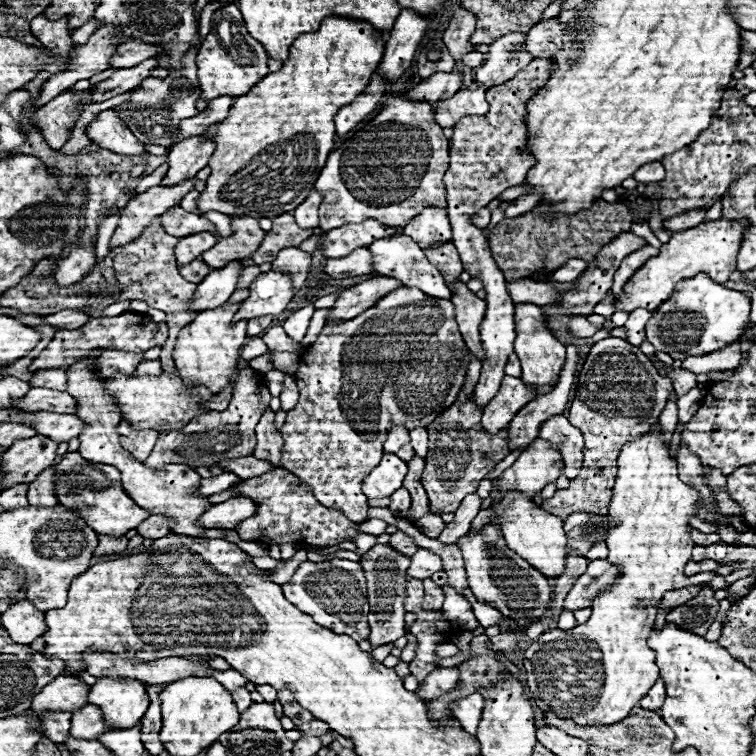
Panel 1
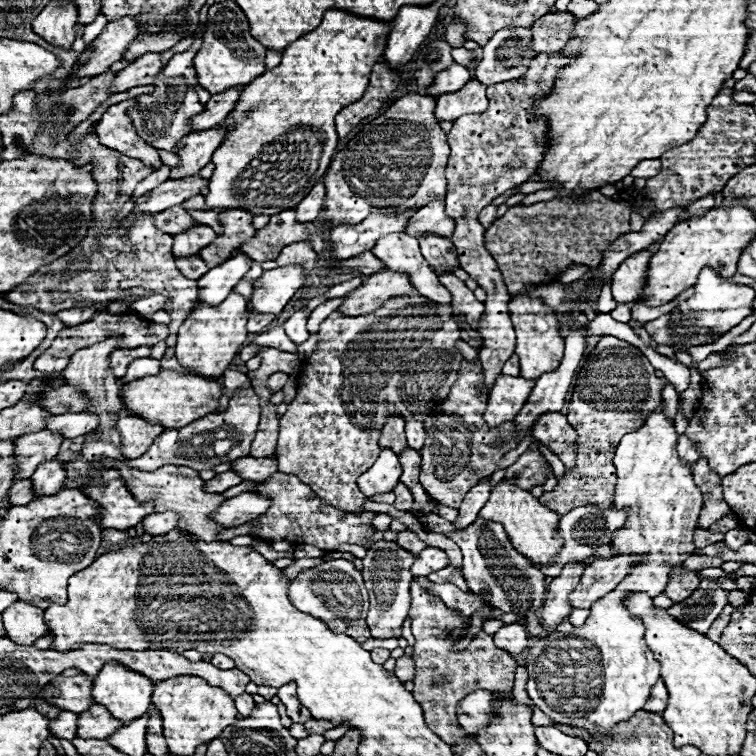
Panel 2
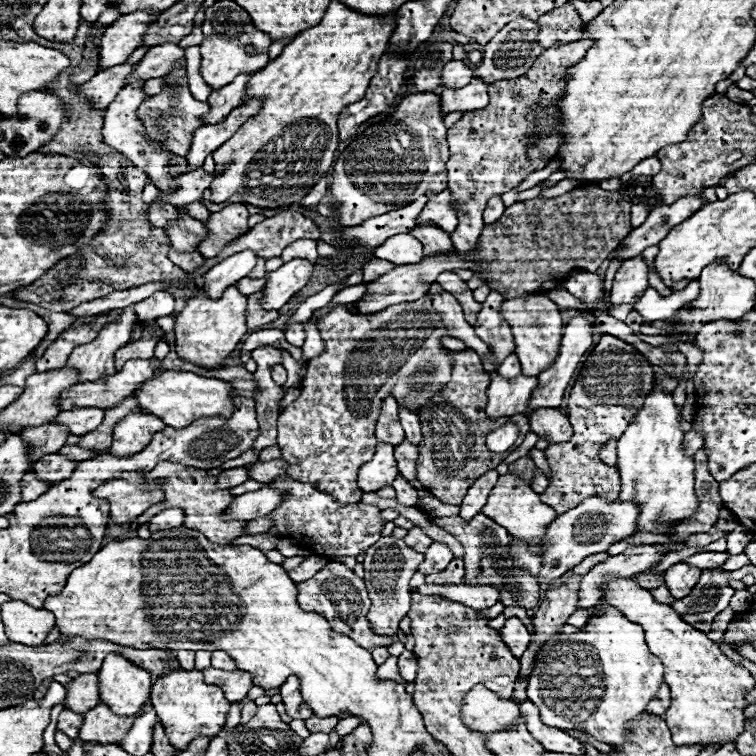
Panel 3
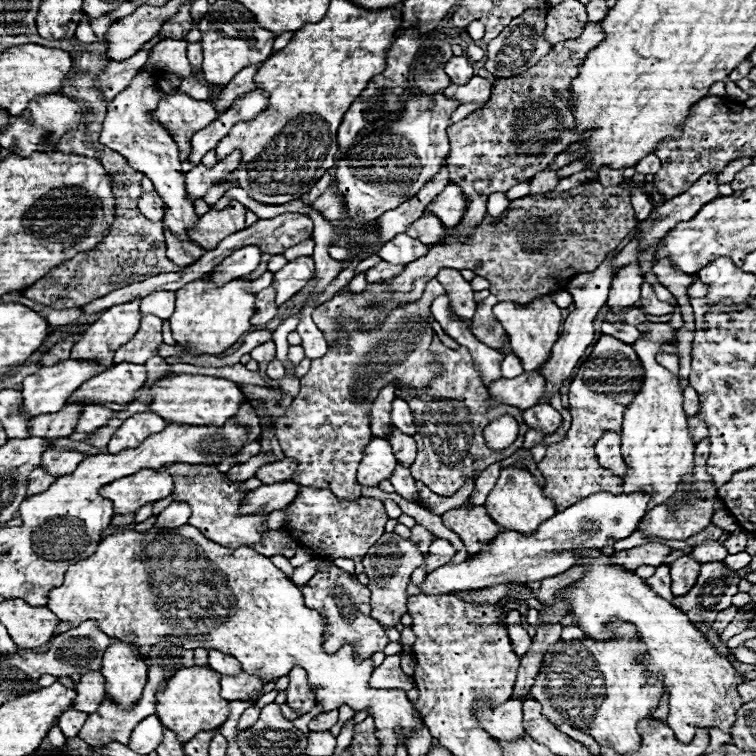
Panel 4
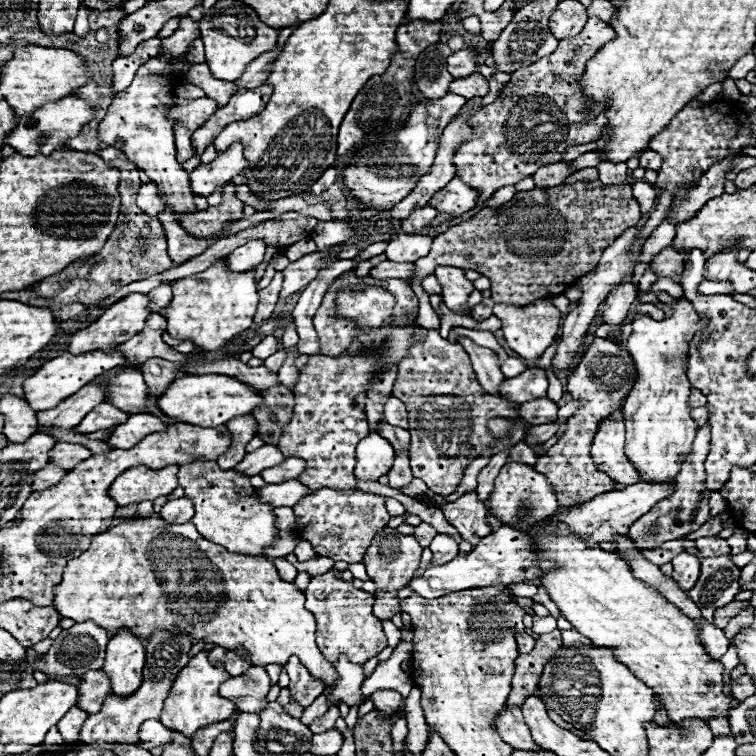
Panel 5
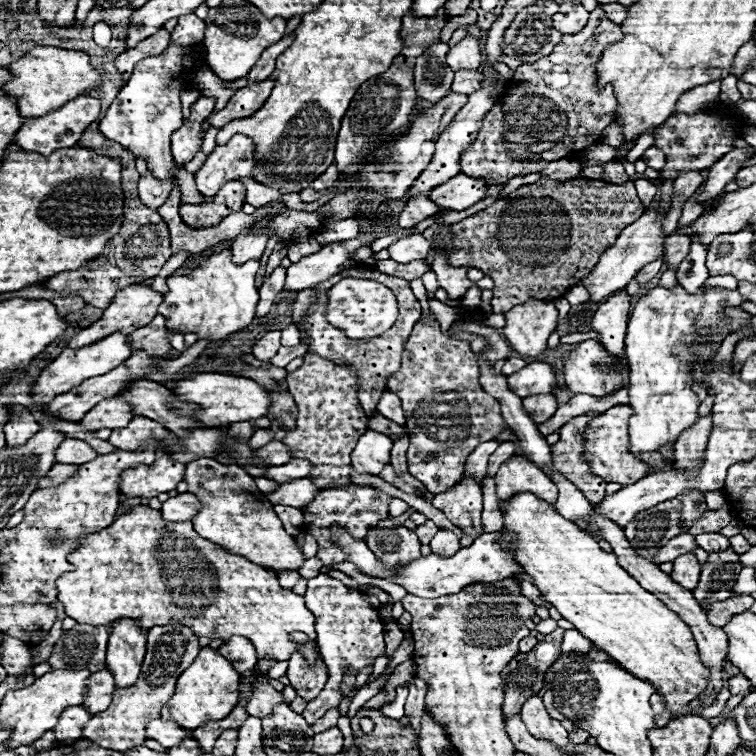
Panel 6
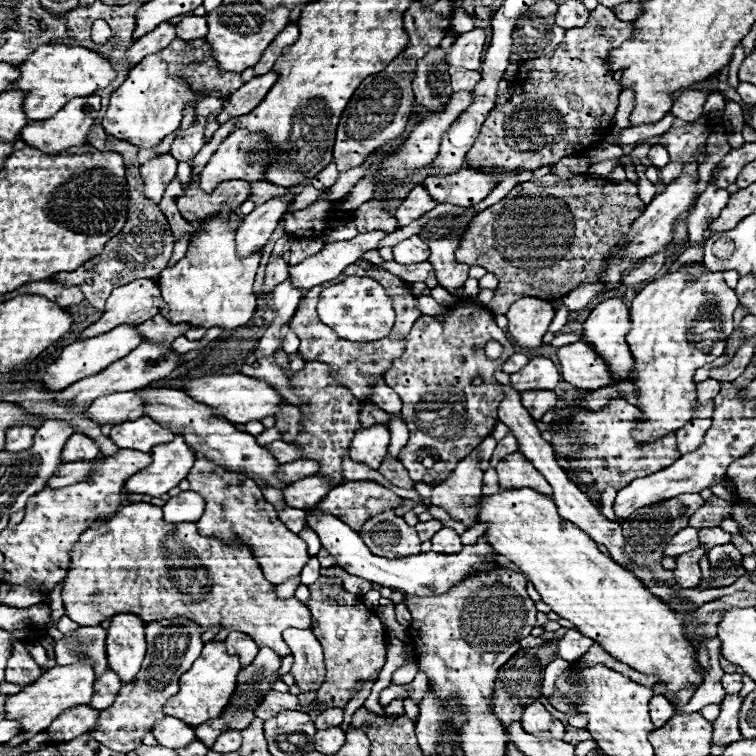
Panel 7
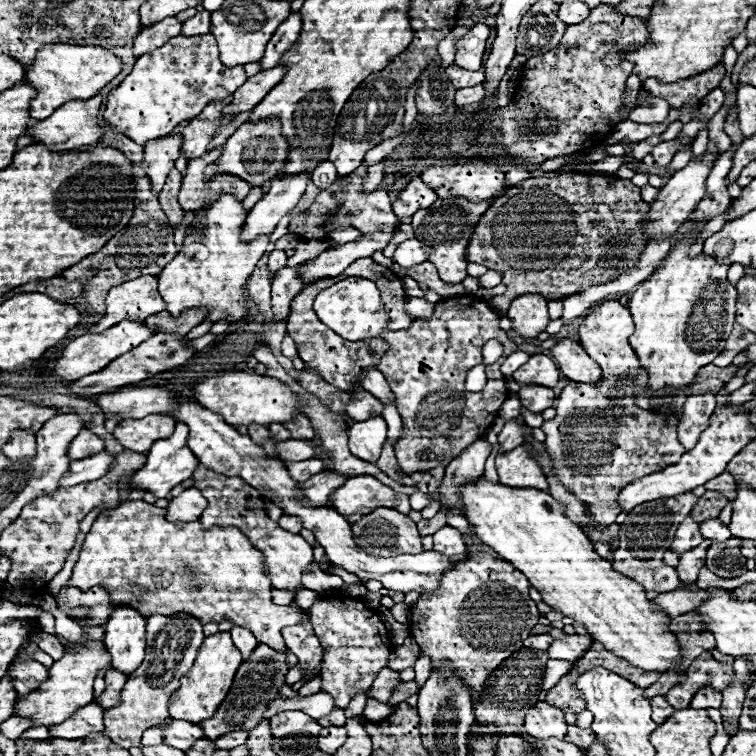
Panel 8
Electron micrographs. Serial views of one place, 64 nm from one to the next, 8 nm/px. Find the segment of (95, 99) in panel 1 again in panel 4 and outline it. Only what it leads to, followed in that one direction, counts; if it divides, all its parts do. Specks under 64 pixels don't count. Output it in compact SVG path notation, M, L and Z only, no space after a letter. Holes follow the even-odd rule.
M160 40L144 64L144 70L156 74L176 74L186 78L190 74L190 64L186 58L188 42L182 40Z

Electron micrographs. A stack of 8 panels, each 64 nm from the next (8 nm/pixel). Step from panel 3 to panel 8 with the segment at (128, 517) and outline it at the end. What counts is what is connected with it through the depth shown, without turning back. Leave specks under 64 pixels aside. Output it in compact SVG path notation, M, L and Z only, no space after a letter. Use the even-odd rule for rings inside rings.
M178 422L174 434L168 440L154 442L147 454L148 462L146 462L146 466L142 470L138 470L136 474L132 474L130 488L132 490L152 492L156 498L166 498L174 486L178 486L180 482L188 480L192 476L192 472L194 472L194 468L196 468L198 462L196 462L196 456L192 454L192 450L188 450L187 436L188 426L184 426L182 422Z

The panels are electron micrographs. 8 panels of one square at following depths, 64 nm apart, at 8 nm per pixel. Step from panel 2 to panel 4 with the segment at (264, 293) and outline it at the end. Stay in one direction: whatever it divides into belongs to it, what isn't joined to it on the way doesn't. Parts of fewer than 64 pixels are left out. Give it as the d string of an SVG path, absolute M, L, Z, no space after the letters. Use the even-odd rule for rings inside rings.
M310 256L296 258L288 262L282 270L274 272L274 280L272 280L272 286L276 288L274 304L282 306L288 298L300 292L312 276L314 276L314 262Z

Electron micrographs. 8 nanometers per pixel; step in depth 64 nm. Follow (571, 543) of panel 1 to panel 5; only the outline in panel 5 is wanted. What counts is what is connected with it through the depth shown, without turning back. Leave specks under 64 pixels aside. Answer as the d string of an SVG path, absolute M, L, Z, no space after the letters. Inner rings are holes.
M640 482L640 484L632 484L624 490L598 494L596 498L572 508L570 512L554 514L552 518L556 518L556 522L564 522L566 526L572 526L572 530L576 530L576 536L584 538L584 542L592 542L592 546L600 546L602 542L612 542L612 538L616 534L628 534L628 530L630 530L632 522L636 522L636 518L640 518L656 502L668 498L676 488L676 484L668 486L668 484ZM502 526L494 530L490 536L482 538L480 544L466 556L456 556L448 564L434 566L430 564L420 578L412 578L408 586L424 596L424 598L440 598L440 594L450 594L456 590L468 590L472 586L496 586L496 584L510 584L510 582L526 582L536 580L544 570L552 570L554 562L536 562L532 554L532 538L522 530L514 530L510 526Z

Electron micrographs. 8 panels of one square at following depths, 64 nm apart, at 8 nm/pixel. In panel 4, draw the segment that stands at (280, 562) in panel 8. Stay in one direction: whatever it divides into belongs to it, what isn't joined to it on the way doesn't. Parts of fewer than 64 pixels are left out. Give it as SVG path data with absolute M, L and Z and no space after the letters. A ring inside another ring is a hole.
M164 464L160 470L168 470L174 480L174 502L186 502L192 510L188 524L196 526L208 540L228 546L228 548L240 548L240 546L252 546L254 542L262 540L266 514L258 516L238 516L240 502L246 496L246 492L238 492L240 484L230 482L222 472L218 472L216 466L202 466L202 464Z

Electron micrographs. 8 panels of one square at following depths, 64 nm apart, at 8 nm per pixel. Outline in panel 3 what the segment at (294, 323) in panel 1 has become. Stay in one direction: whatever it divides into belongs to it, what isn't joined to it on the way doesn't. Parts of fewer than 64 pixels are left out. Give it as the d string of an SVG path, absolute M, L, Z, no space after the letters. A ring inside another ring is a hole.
M296 322L296 324L290 324L290 326L288 326L288 330L286 330L286 340L288 340L290 344L302 346L302 344L304 344L304 338L306 338L306 334L304 334L304 324L302 324L302 322Z

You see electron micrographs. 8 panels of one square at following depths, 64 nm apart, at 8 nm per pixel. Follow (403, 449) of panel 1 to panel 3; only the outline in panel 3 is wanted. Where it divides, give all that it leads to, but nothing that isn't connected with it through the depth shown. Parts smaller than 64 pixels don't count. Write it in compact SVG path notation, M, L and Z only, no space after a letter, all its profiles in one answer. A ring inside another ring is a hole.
M386 398L378 424L376 424L376 438L378 442L388 442L392 446L398 446L400 442L404 442L404 430L400 426L400 418L396 418L398 414L398 404L394 402L394 398Z

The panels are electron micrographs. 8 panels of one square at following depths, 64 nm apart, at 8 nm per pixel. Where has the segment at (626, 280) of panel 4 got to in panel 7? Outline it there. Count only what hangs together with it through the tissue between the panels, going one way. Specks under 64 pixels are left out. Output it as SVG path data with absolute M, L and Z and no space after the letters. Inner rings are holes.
M622 298L604 300L584 322L586 340L608 362L614 376L626 376L632 368L632 354L624 340L628 330L630 314Z

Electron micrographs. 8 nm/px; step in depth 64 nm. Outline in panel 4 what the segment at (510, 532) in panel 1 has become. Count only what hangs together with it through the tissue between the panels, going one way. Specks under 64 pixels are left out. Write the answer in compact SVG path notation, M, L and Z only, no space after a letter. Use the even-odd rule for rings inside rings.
M514 466L504 468L500 472L500 478L488 494L484 506L496 524L500 524L506 530L520 530L520 534L530 534L532 530L536 530L536 526L540 526L540 522L544 522L544 518L552 518L552 514L556 514L552 500L542 496L542 488L536 484L534 476Z

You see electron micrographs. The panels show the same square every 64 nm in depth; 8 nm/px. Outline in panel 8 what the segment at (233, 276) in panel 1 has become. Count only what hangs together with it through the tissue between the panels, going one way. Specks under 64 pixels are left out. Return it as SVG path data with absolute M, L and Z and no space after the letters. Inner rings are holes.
M300 174L272 180L270 192L264 194L264 198L258 200L256 206L248 212L244 232L240 232L240 240L252 242L252 238L272 234L280 218L286 216L304 194L308 178L308 174Z

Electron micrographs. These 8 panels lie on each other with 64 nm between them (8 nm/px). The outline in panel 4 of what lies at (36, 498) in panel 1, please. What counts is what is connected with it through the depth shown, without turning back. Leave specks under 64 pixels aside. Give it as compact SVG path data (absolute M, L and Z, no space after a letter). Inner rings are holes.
M48 448L42 454L40 466L44 466L44 470L48 470L48 474L56 474L58 478L64 474L72 474L72 470L76 470L76 466L82 462L84 454L78 452L64 452L58 448Z

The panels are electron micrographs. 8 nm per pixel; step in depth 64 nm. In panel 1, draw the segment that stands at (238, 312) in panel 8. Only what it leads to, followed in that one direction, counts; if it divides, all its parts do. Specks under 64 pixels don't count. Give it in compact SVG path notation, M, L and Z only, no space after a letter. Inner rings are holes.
M230 304L226 308L204 310L198 312L196 320L180 330L178 344L174 348L174 362L178 368L180 378L188 382L188 386L196 386L196 382L204 382L212 394L220 394L232 382L232 374L238 370L240 348L246 344L246 322L236 322L234 326L232 316L236 314L240 304Z

